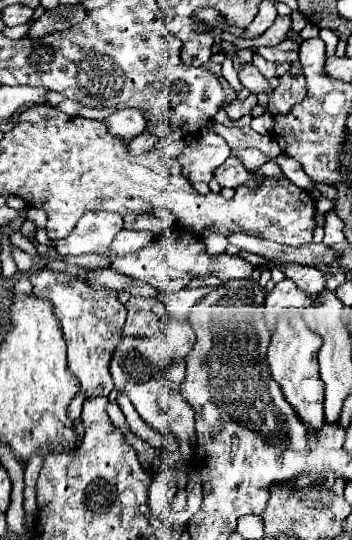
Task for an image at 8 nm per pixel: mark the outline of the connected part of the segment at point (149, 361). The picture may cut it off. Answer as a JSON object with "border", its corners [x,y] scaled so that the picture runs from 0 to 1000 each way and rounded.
{"border":[[[483,593],[466,611],[443,615],[426,626],[415,626],[415,622],[403,622],[403,626],[398,622],[352,622],[335,633],[324,659],[313,667],[313,693],[324,700],[330,722],[358,726],[364,737],[375,741],[381,756],[403,770],[403,778],[420,781],[455,804],[477,804],[483,796],[477,796],[477,781],[466,774],[472,767],[449,752],[449,719],[477,707],[483,667],[500,667],[500,663],[523,667],[534,659],[534,652],[545,648],[551,630],[557,630],[557,622],[551,622],[534,596]]]}

